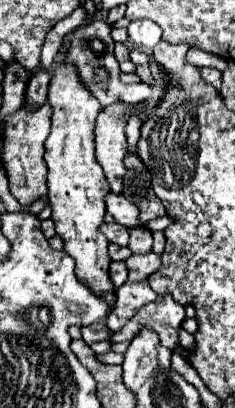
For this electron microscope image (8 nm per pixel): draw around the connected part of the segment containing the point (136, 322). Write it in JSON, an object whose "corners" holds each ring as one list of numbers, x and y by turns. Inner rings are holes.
{"corners":[[159,295,153,303,145,305,135,313,135,317,123,325,117,333,111,335,111,341,131,341,141,329,151,329,159,335,159,341,163,347,175,351,177,341,179,341,179,329,185,319,185,307,175,303,173,297]]}

